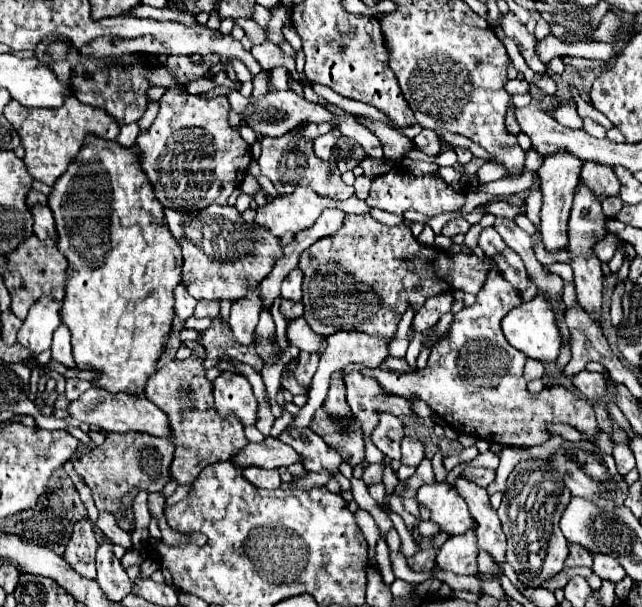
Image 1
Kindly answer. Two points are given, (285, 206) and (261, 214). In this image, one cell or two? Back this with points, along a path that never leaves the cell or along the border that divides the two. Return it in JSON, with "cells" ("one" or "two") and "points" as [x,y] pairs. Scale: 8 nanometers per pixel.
{"cells":"one","points":[[273,211]]}

